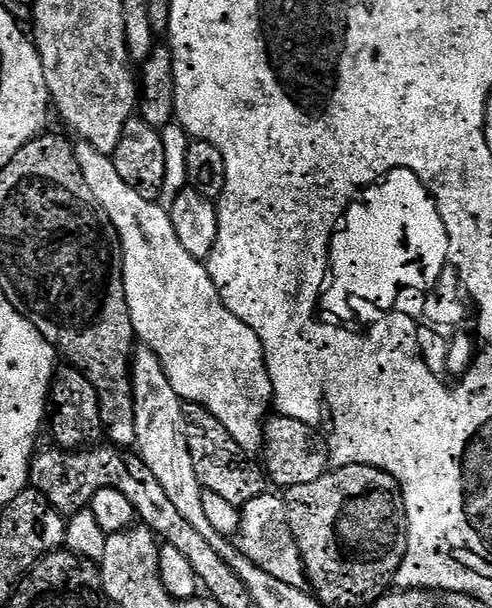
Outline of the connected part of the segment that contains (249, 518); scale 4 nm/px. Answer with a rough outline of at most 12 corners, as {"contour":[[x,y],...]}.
{"contour":[[280,495],[241,508],[237,548],[297,589],[308,580]]}

